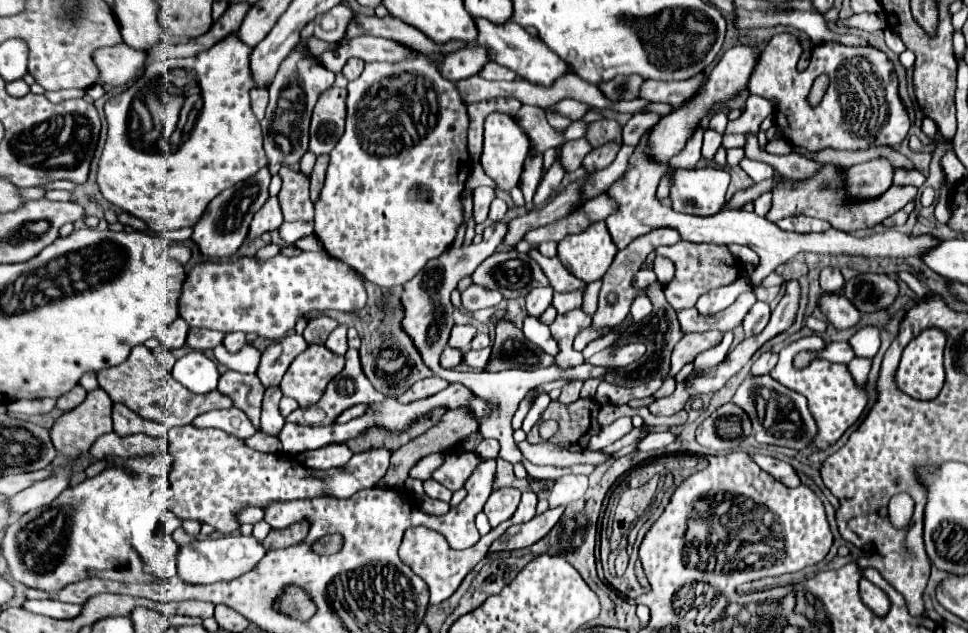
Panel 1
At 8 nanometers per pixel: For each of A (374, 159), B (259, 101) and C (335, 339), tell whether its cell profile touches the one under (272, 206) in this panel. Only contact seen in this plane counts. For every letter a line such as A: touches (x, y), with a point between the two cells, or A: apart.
A: apart
B: apart
C: apart

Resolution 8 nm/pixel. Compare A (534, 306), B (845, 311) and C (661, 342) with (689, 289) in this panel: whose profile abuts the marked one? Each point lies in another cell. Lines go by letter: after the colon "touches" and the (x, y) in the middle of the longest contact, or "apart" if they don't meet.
A: apart
B: apart
C: touches (667, 300)

